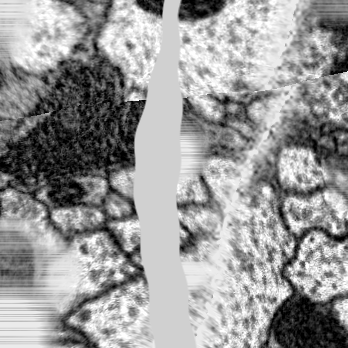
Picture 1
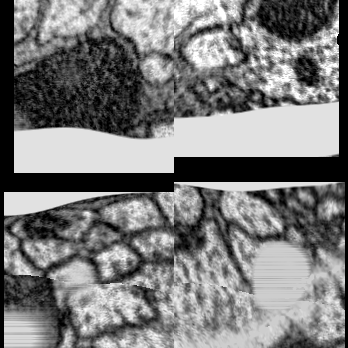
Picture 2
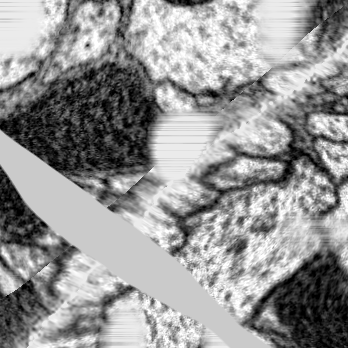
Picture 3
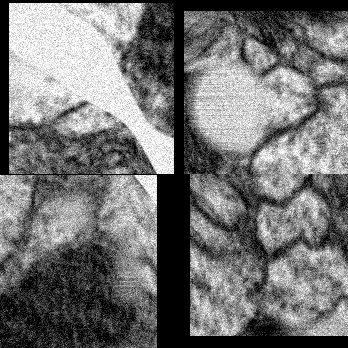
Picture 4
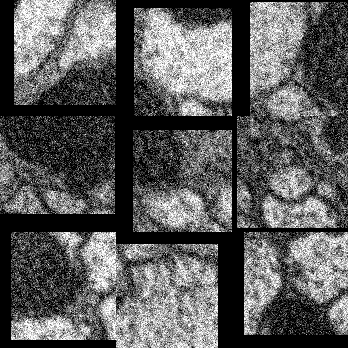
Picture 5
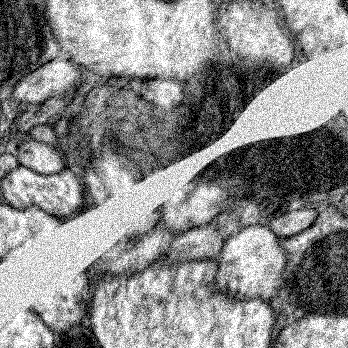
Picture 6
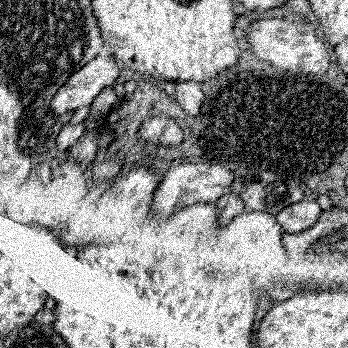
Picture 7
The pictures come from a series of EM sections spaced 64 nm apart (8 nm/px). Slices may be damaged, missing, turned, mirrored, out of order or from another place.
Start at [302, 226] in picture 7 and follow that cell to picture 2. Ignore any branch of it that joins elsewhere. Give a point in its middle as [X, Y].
[47, 253]

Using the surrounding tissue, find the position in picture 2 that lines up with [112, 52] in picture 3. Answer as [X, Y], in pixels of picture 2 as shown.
[97, 34]

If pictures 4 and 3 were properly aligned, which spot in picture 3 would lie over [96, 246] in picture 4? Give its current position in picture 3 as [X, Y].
[117, 70]

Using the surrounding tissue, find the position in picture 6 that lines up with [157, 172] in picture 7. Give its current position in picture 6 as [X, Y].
[131, 172]

